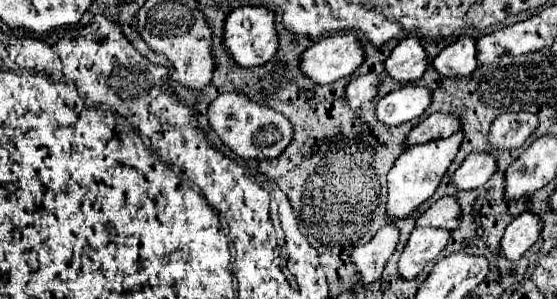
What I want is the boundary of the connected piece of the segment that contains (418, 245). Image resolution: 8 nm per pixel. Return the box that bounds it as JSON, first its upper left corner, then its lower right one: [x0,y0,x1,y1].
[397,228,449,280]

